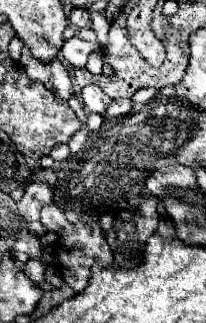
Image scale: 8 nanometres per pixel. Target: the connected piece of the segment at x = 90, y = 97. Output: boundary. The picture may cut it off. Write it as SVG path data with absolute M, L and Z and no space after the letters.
M90 84L90 86L82 88L82 102L84 102L84 106L88 108L88 112L104 114L106 108L108 108L108 104L112 102L112 98L106 96L106 94L100 90L100 86Z

